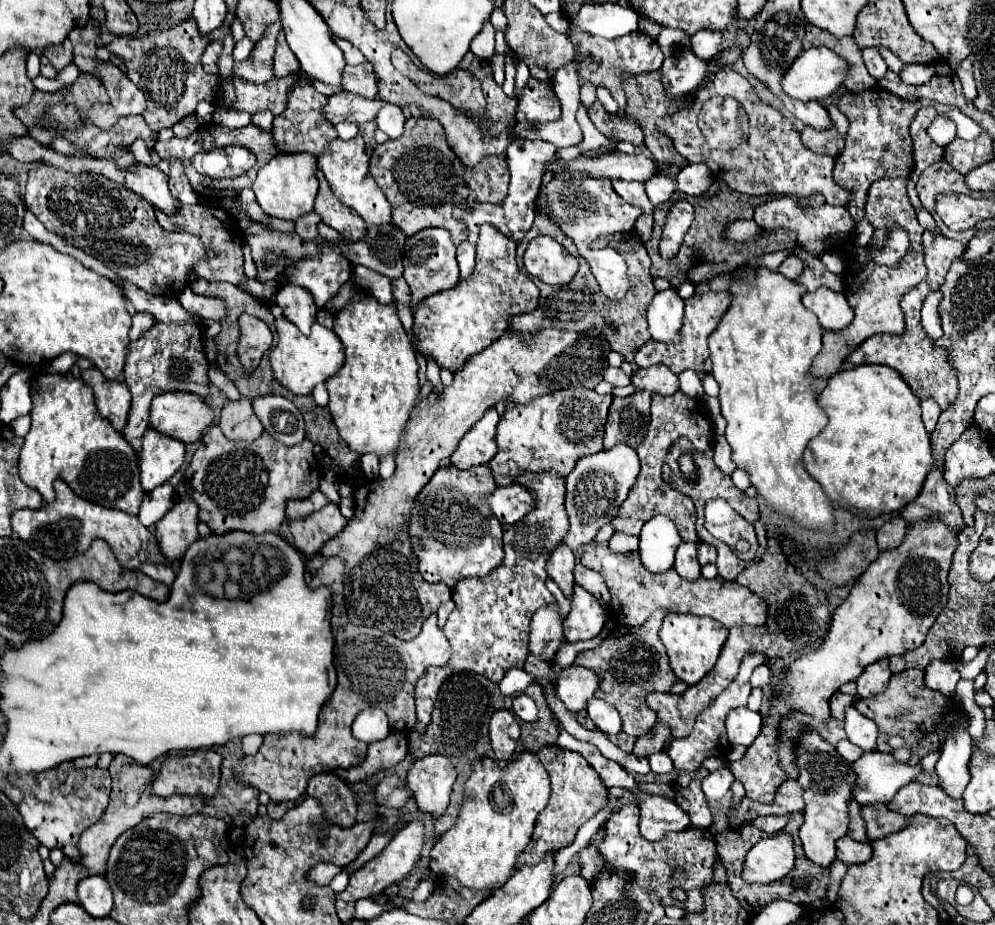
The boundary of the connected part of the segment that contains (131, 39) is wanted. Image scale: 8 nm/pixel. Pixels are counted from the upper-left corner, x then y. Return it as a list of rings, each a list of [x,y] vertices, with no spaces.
[[[189,16],[159,34],[135,38],[135,36],[117,36],[107,48],[111,54],[117,54],[125,60],[127,76],[145,92],[147,110],[143,118],[153,130],[171,128],[183,118],[195,114],[195,108],[199,102],[207,100],[211,104],[217,102],[217,90],[221,84],[219,74],[207,74],[201,66],[201,54],[213,40],[223,40],[227,34],[231,34],[231,26],[221,24],[211,36],[203,36],[199,32],[199,26],[195,24],[195,18]]]

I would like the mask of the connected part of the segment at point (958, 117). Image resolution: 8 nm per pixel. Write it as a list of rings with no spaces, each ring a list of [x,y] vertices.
[[[957,108],[941,114],[945,118],[949,118],[951,122],[955,122],[957,126],[957,136],[963,140],[973,140],[975,136],[979,136],[979,124],[975,124],[975,120],[971,120],[969,116],[965,116],[963,112],[959,112]]]

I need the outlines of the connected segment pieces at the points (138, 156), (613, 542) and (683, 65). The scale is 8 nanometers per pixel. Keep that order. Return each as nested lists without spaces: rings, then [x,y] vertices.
[[[142,139],[135,141],[131,146],[130,151],[134,155],[135,159],[139,162],[153,166],[150,153],[147,150],[146,145]]]
[[[615,532],[613,538],[609,540],[611,550],[623,552],[623,554],[627,554],[627,552],[631,552],[631,550],[637,550],[637,544],[639,544],[639,536],[627,536],[627,534],[623,534],[623,532],[621,532],[621,534]]]
[[[663,28],[657,36],[657,44],[665,54],[661,66],[663,82],[669,96],[693,94],[707,72],[707,60],[697,60],[691,52],[691,36],[677,28]]]

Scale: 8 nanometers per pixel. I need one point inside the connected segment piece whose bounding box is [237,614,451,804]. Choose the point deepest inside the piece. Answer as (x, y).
(374, 668)

